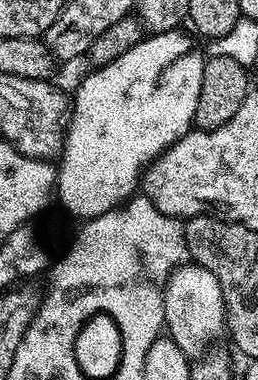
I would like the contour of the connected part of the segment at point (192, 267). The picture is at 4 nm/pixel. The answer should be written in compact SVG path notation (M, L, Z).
M182 264L173 271L169 277L169 283L165 286L165 330L173 343L184 352L190 360L197 360L201 354L217 337L227 330L227 315L225 312L225 301L223 300L223 288L219 288L219 280L207 272L207 268L196 264Z

